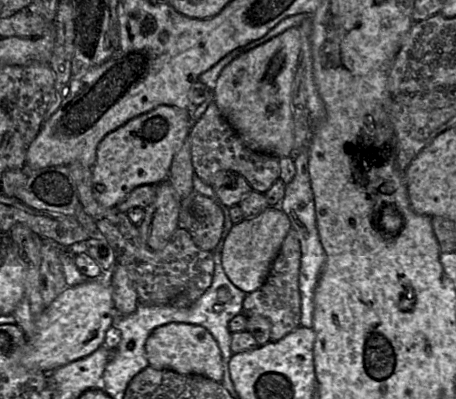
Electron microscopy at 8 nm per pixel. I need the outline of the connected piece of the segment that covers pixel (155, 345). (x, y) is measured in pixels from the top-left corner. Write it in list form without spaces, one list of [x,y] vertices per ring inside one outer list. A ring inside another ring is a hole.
[[[171,323],[153,330],[145,346],[146,359],[155,370],[172,370],[179,374],[197,374],[221,382],[223,379],[222,355],[210,332],[200,325]]]

